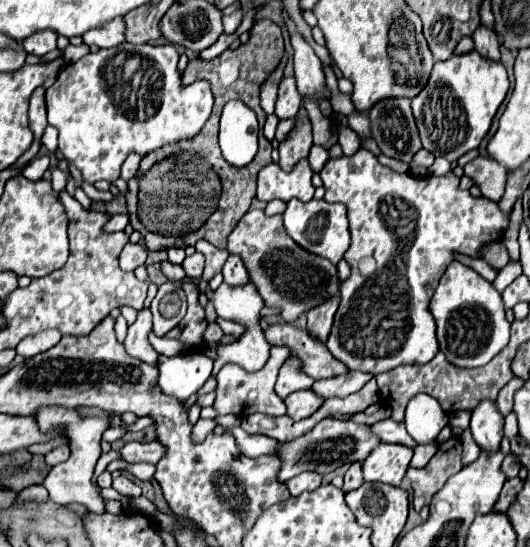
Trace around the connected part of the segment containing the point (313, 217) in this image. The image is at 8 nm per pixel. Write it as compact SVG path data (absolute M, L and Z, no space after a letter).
M312 198L310 202L290 200L288 208L284 212L284 226L294 242L298 242L308 252L328 258L334 264L338 264L342 260L342 256L350 244L348 216L346 216L344 204L328 204L326 200L316 200L316 198Z

